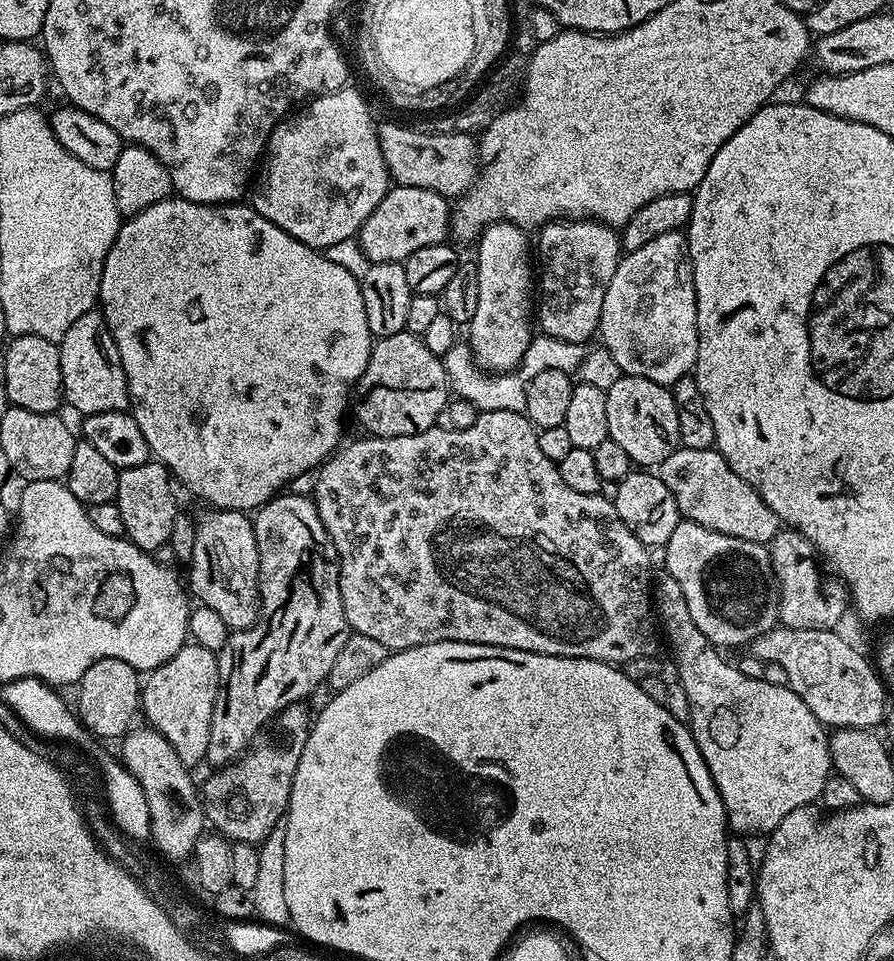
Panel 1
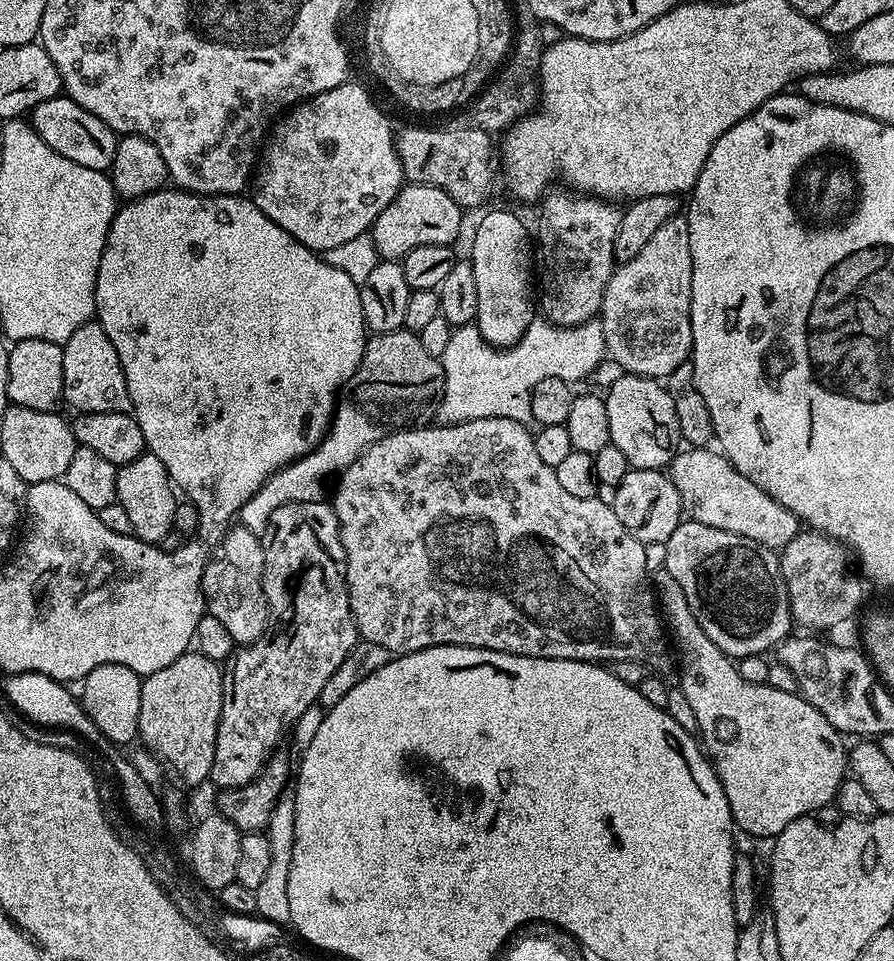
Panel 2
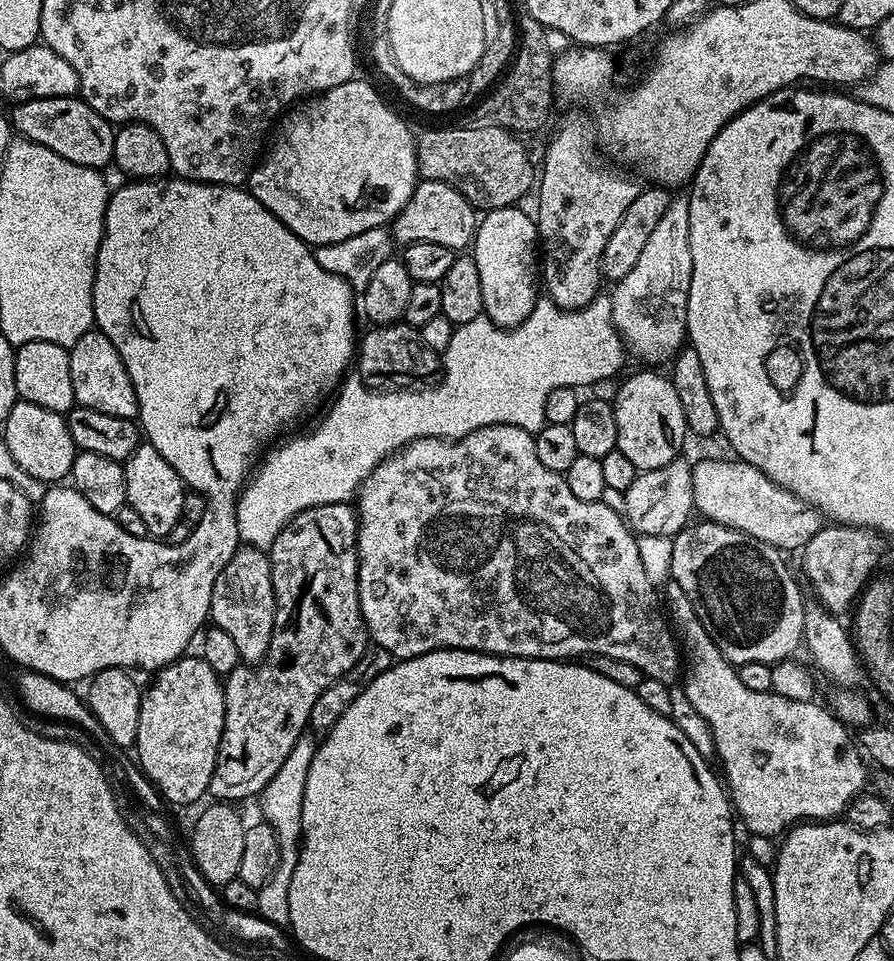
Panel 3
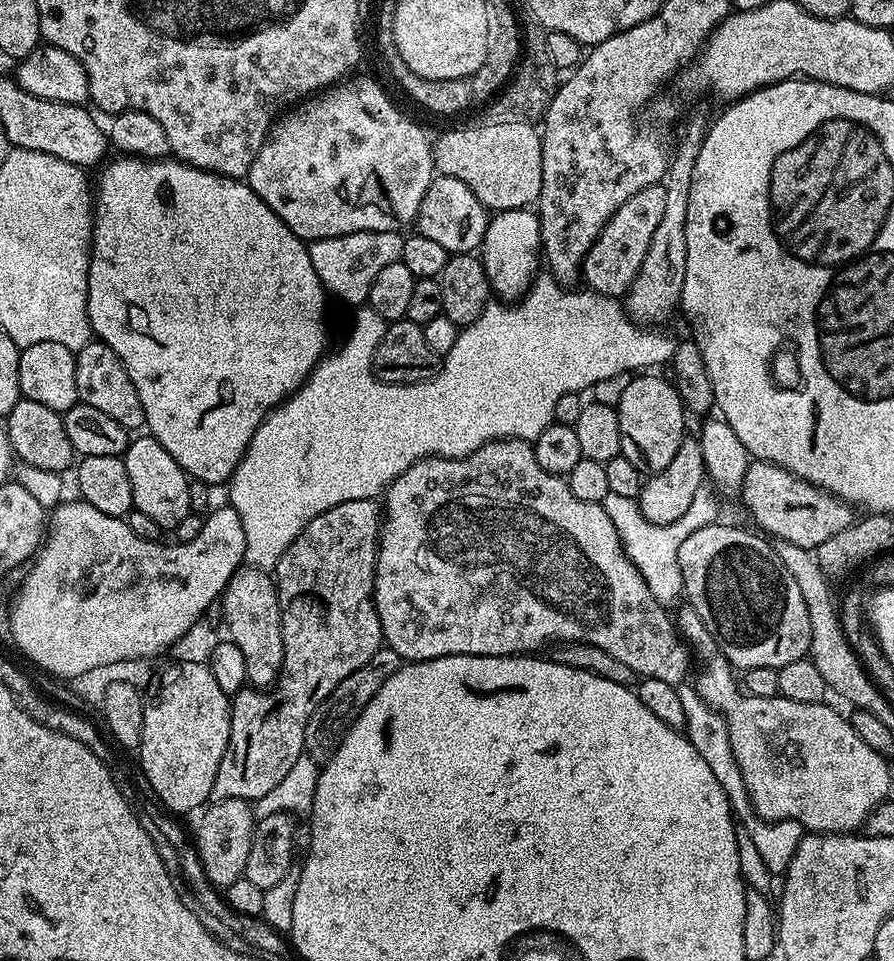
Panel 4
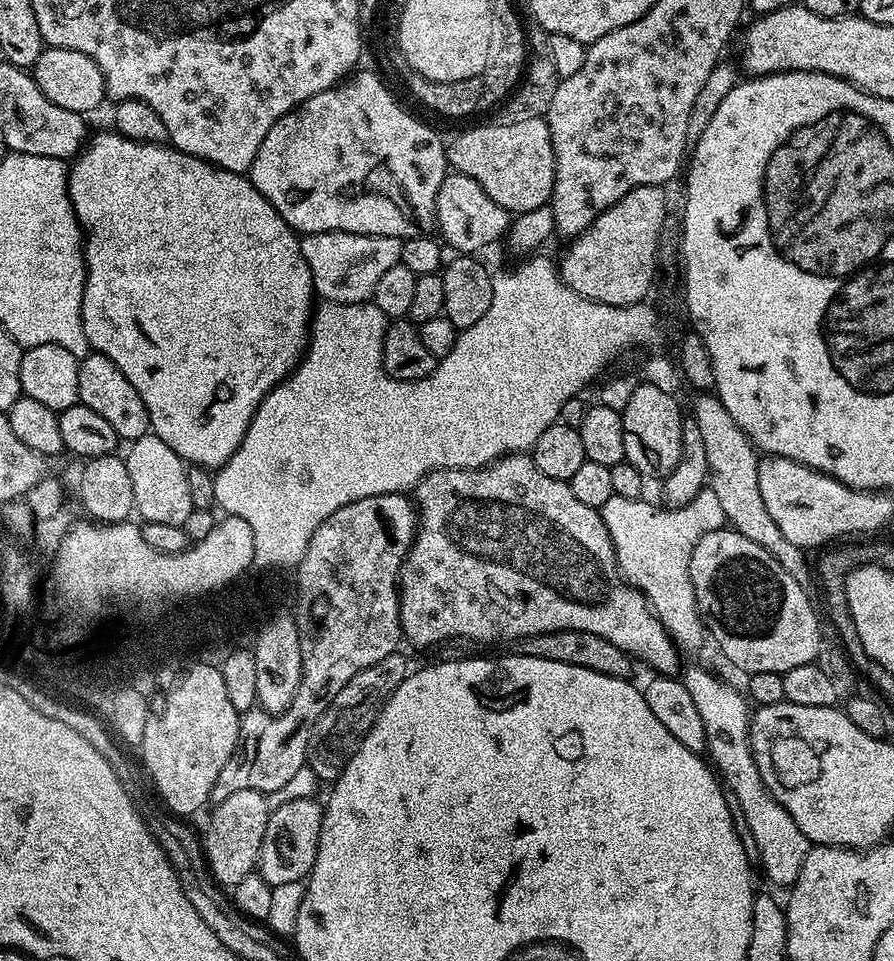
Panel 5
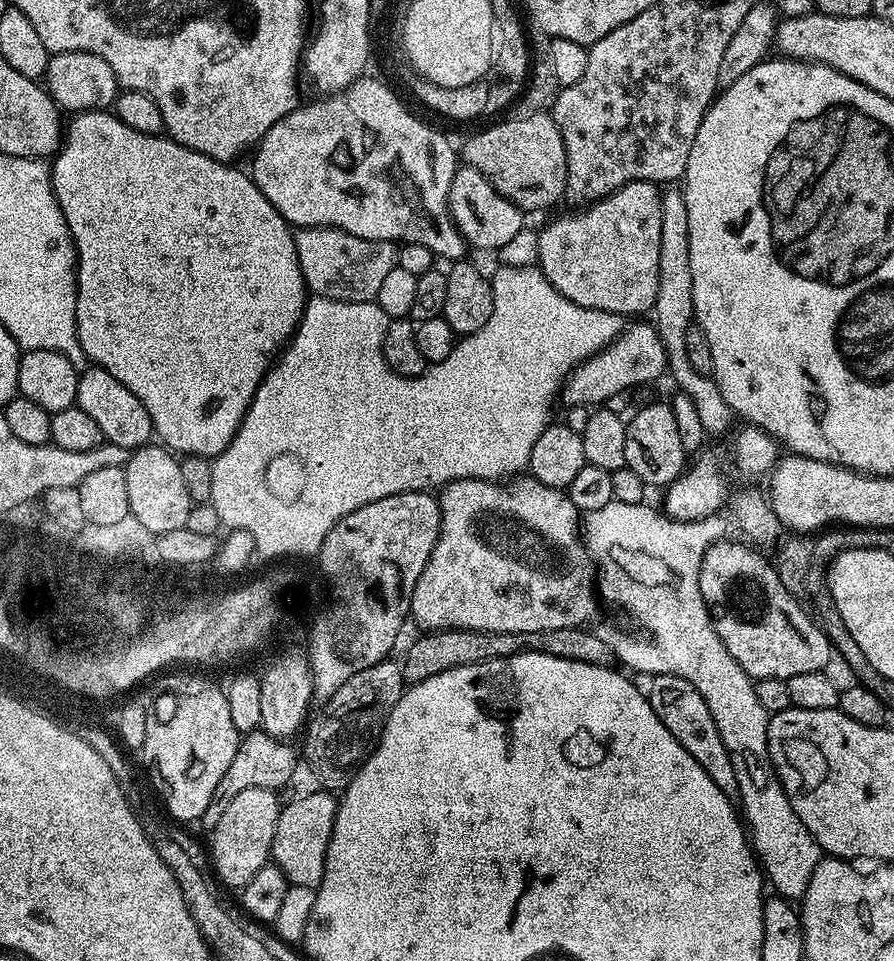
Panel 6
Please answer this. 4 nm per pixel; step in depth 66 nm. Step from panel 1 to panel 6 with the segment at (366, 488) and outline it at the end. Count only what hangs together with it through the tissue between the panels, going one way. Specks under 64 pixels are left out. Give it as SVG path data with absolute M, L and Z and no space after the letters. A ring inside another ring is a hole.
M520 474L511 482L494 480L451 480L439 489L440 501L440 537L422 570L416 579L416 588L412 591L411 619L421 624L421 629L464 629L484 632L518 632L559 630L562 627L581 627L596 612L598 588L594 583L594 560L588 555L582 543L582 514L570 502L567 491L551 488L535 480L531 474Z

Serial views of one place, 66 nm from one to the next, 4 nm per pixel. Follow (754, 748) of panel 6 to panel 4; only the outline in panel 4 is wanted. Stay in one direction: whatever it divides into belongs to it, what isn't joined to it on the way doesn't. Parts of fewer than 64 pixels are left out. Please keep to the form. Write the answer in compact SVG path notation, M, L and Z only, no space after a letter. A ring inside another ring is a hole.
M711 487L700 488L698 494L694 494L694 502L690 502L690 510L686 510L682 518L669 524L659 524L646 518L639 503L630 498L622 498L622 494L609 492L604 500L606 514L610 514L610 522L614 522L620 535L622 551L632 559L634 566L642 574L646 586L650 586L650 594L654 594L654 598L665 606L675 605L681 599L684 590L682 570L678 562L678 549L682 546L682 542L687 536L694 534L694 530L717 523L715 495L717 496L717 493ZM678 687L678 699L682 701L682 714L686 714L686 722L683 731L688 741L702 754L706 766L718 778L718 786L728 799L728 805L732 807L735 819L749 831L750 839L758 849L759 857L773 874L783 874L790 866L790 858L794 858L794 850L798 848L798 842L806 835L806 829L796 820L777 820L769 822L761 820L760 815L754 810L754 806L748 797L746 782L742 782L742 770L738 770L738 762L734 758L734 750L730 746L730 734L724 721L724 716L714 709L696 693L695 687Z

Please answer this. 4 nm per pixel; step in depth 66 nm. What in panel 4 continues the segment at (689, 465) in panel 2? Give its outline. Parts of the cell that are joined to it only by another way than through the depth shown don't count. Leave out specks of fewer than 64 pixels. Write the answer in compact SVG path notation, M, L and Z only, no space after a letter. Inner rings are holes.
M753 459L749 463L743 494L744 508L752 515L753 522L757 524L755 527L761 533L809 550L816 549L826 542L826 538L832 538L838 530L846 530L854 523L853 509L837 496L765 460Z

